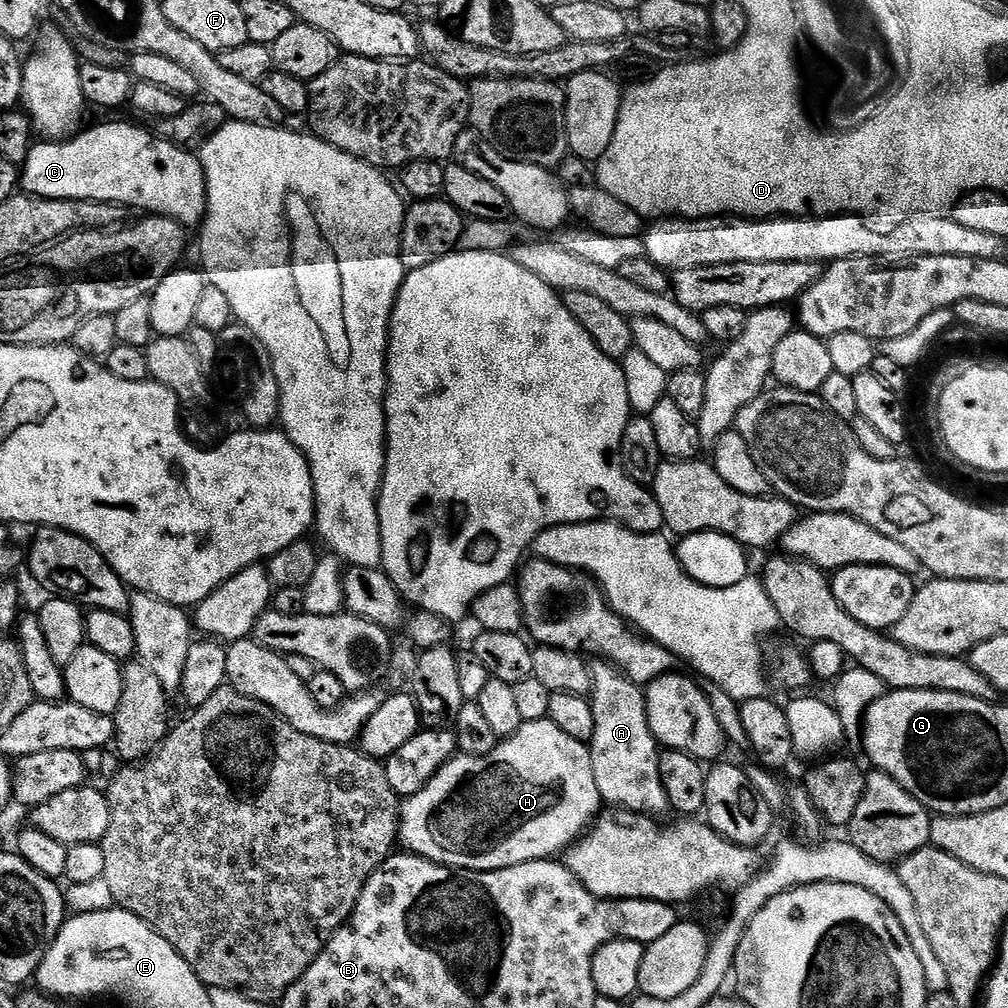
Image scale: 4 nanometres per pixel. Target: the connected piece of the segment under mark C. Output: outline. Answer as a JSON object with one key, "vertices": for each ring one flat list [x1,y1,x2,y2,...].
{"vertices":[[132,124,87,128,70,140,33,143,22,166,22,188,27,195,141,208,144,214,169,216,188,230,204,223,206,178,199,155]]}

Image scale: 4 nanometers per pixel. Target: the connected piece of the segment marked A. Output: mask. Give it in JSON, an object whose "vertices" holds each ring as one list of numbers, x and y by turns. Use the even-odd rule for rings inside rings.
{"vertices":[[596,662,590,668,592,690,590,703,594,716,594,734,590,741,594,782,598,782,598,794,605,805,625,812,639,812,645,816,660,818,669,811,666,790,662,790,662,778,658,774,661,749,648,721,648,701,646,692,639,684,629,680,623,672,607,662]]}

